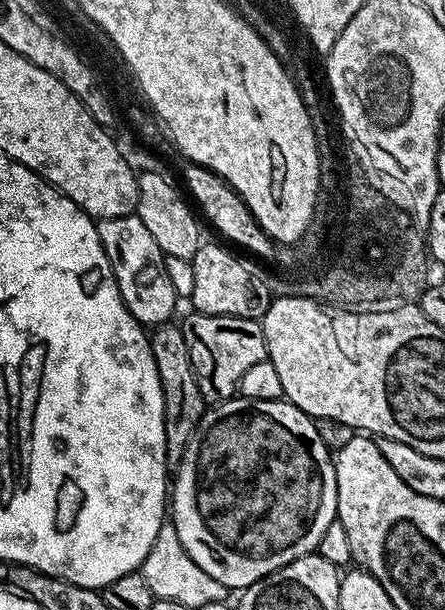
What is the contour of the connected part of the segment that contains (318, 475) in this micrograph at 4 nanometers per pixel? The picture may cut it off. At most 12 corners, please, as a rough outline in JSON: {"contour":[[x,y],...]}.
{"contour":[[285,400],[202,415],[172,478],[184,552],[241,592],[317,551],[332,452]]}

